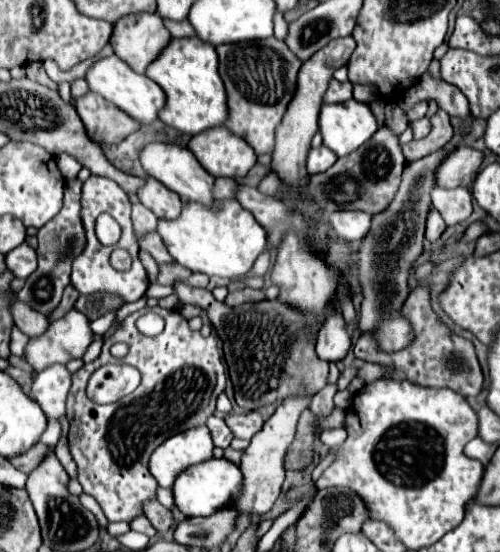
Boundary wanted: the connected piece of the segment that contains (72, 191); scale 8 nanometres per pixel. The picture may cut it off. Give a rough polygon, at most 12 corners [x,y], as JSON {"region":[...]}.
{"region":[[81,180],[65,184],[63,208],[39,228],[39,268],[17,298],[57,308],[73,260],[85,250]]}

